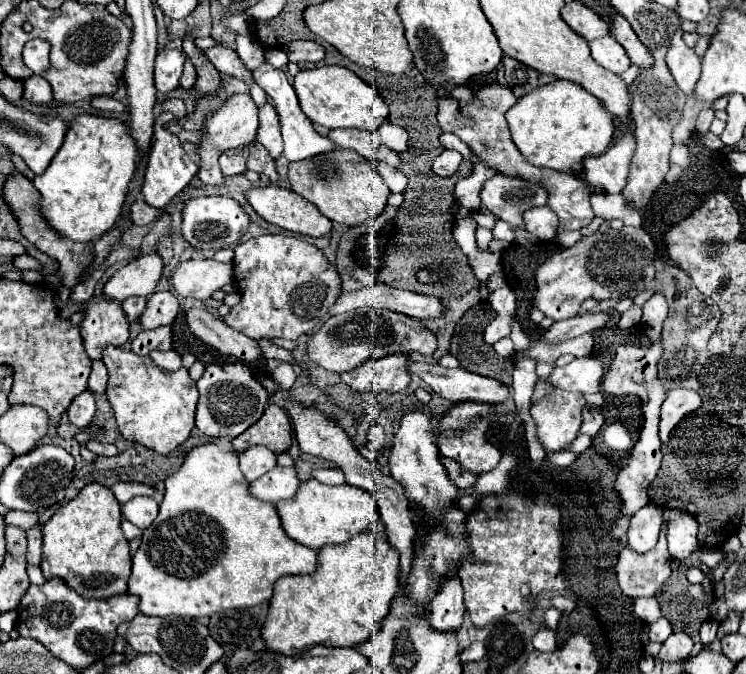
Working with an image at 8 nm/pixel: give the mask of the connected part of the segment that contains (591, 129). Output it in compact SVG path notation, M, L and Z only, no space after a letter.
M556 80L520 98L518 104L508 110L506 122L512 132L512 142L530 164L568 174L580 172L584 158L604 154L614 136L614 120L604 106L568 80Z

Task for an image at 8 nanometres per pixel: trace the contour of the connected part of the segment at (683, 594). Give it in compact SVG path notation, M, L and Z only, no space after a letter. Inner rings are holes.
M692 554L692 556L686 558L686 560L674 560L674 558L672 558L672 560L670 560L672 574L670 574L668 582L658 590L656 600L658 600L658 604L660 604L662 614L664 614L664 616L668 618L668 622L672 624L674 632L686 632L686 634L690 634L694 640L698 640L698 628L700 628L700 624L710 618L710 614L708 614L708 602L712 602L712 598L714 598L714 586L712 586L708 580L706 580L704 584L700 584L700 586L690 584L690 582L686 580L686 570L688 570L692 564L698 566L698 568L702 568L704 572L708 572L708 566L702 564L696 554Z

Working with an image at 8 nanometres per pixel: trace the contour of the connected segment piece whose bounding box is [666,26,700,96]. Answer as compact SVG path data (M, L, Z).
M678 26L676 32L674 32L674 38L672 38L672 44L670 44L670 50L666 54L666 64L678 84L678 88L684 92L684 94L694 94L694 88L696 88L696 82L700 78L700 60L698 56L694 54L692 48L688 48L684 42L682 42L682 28Z

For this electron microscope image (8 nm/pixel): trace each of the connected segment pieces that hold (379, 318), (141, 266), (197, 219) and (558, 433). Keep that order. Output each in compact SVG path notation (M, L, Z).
M358 308L328 318L322 324L322 328L310 336L306 344L308 360L336 374L354 370L368 358L382 358L396 352L420 352L424 356L434 356L436 336L430 330L426 330L426 326L420 320L408 318L404 314L396 314L390 310Z
M152 250L136 260L130 260L124 268L114 272L102 294L116 302L124 302L128 296L148 296L154 292L154 286L162 276L162 268L162 256L158 250Z
M198 196L188 200L182 210L182 234L192 248L198 250L222 250L238 242L248 232L250 218L244 208L230 196Z
M552 390L530 408L530 416L536 424L536 436L546 454L560 452L574 442L582 424L582 406L582 394Z

